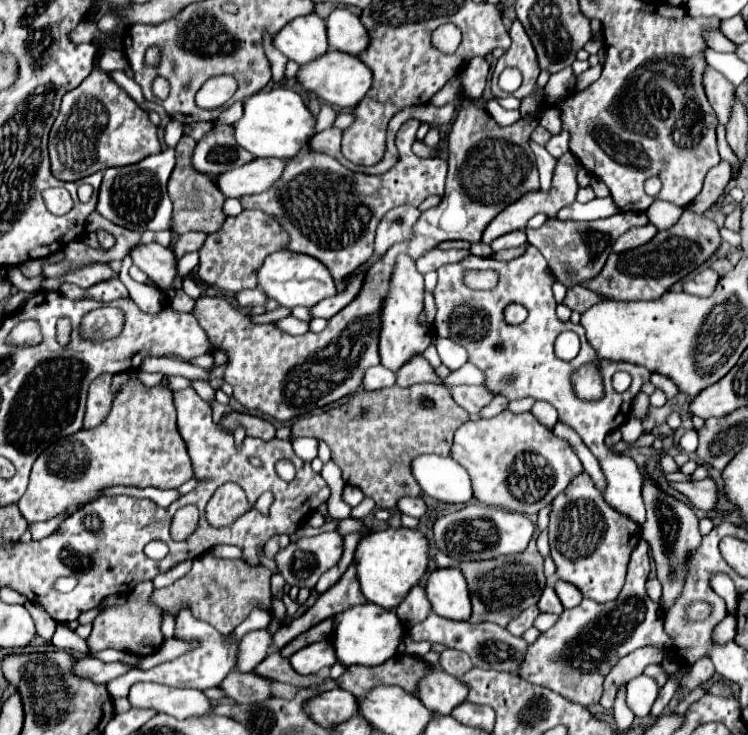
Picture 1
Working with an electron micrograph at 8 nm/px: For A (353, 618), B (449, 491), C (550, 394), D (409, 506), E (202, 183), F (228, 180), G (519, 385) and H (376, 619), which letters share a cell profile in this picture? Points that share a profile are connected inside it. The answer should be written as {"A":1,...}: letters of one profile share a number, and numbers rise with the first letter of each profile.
{"A":1,"B":2,"C":3,"D":4,"E":5,"F":6,"G":3,"H":1}

